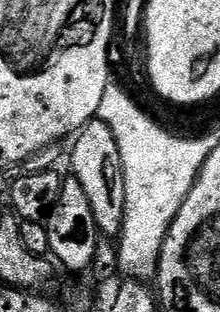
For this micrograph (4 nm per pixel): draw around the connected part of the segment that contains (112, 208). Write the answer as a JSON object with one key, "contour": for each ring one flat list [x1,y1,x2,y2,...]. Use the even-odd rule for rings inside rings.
{"contour":[[99,119,88,121,81,127,79,133,75,134,72,143,70,173,78,179,78,183,82,183,82,188,86,190,90,207,94,211,94,223,100,228,105,238,119,238,126,211,126,179,122,171,122,155,118,151,114,131,110,131,108,124]]}

